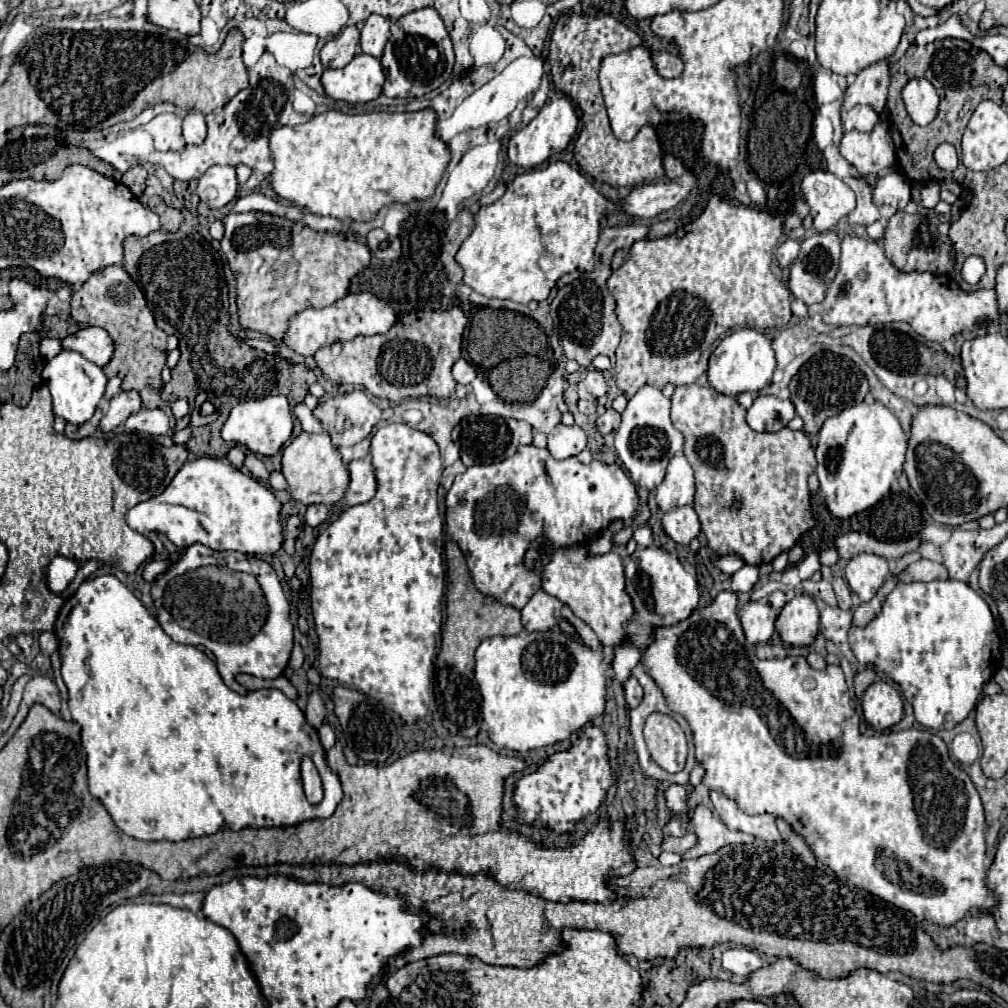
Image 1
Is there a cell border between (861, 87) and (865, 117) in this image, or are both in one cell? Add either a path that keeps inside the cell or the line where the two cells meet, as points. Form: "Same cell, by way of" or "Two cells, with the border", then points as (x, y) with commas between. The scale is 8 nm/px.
Two cells, with the border (842, 112), (852, 109), (853, 107), (855, 107), (855, 105), (869, 104), (869, 107), (872, 107), (874, 110), (878, 112), (878, 114), (880, 114)

